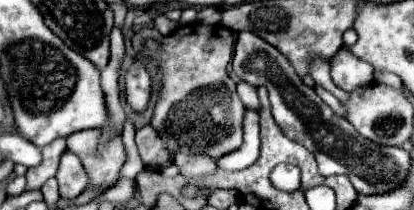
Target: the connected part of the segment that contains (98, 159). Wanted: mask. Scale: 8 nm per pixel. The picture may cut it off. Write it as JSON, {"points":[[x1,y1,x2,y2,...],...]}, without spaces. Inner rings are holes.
{"points":[[84,129,70,135,68,151,80,157,88,175,88,187,112,187,126,163,122,135,102,141,100,129]]}

